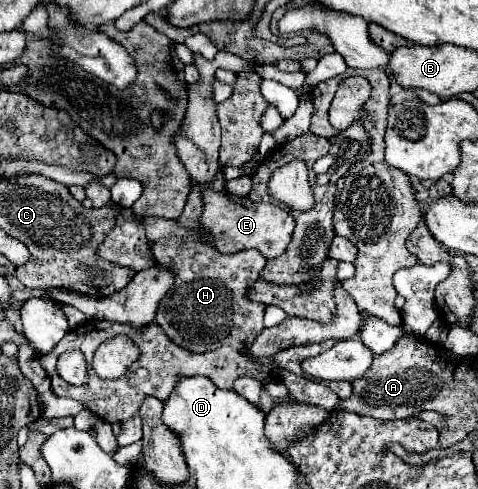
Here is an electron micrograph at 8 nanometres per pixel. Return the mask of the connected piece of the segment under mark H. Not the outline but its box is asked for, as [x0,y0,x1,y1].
[153,173,267,353]

